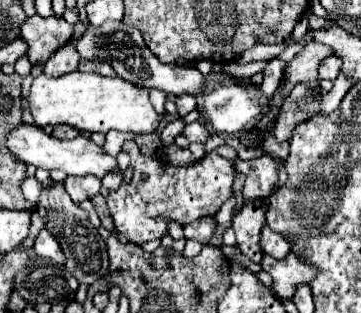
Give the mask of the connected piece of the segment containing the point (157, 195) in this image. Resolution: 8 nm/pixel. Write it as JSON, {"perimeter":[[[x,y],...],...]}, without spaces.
{"perimeter":[[[126,141],[122,149],[132,159],[134,177],[128,185],[120,185],[118,191],[108,195],[108,209],[116,229],[124,233],[130,243],[142,245],[168,235],[168,223],[172,221],[184,227],[196,219],[214,217],[220,205],[232,195],[234,163],[220,157],[216,151],[208,151],[204,159],[194,165],[168,167],[164,161],[148,161],[134,141]]]}

